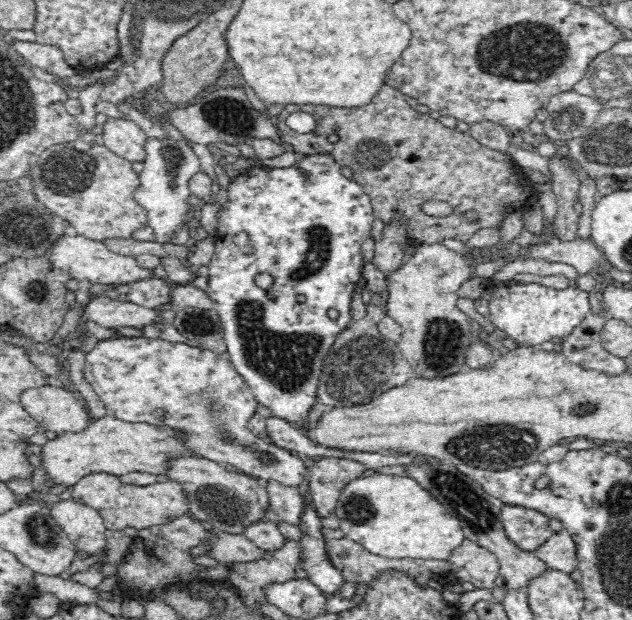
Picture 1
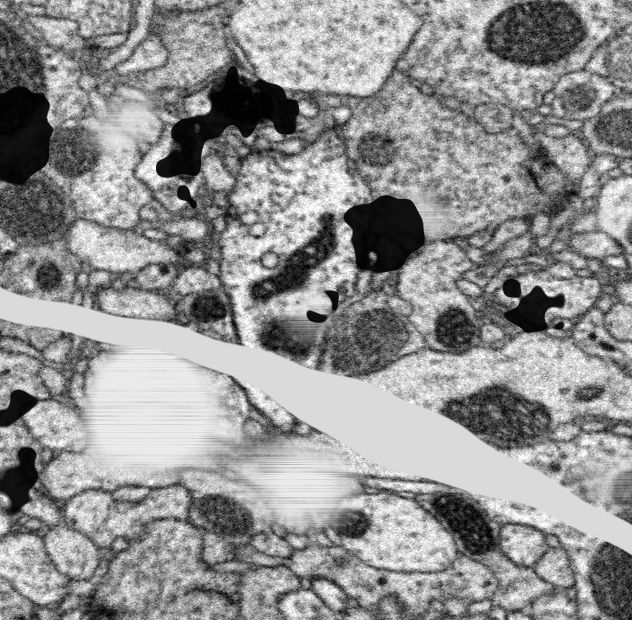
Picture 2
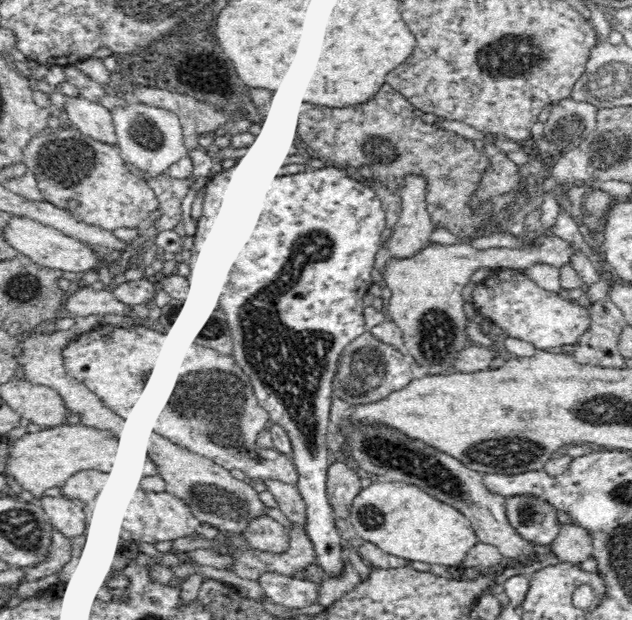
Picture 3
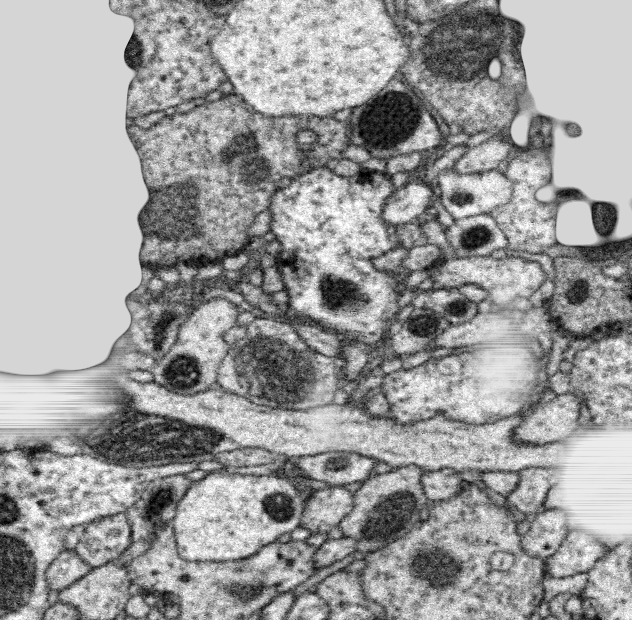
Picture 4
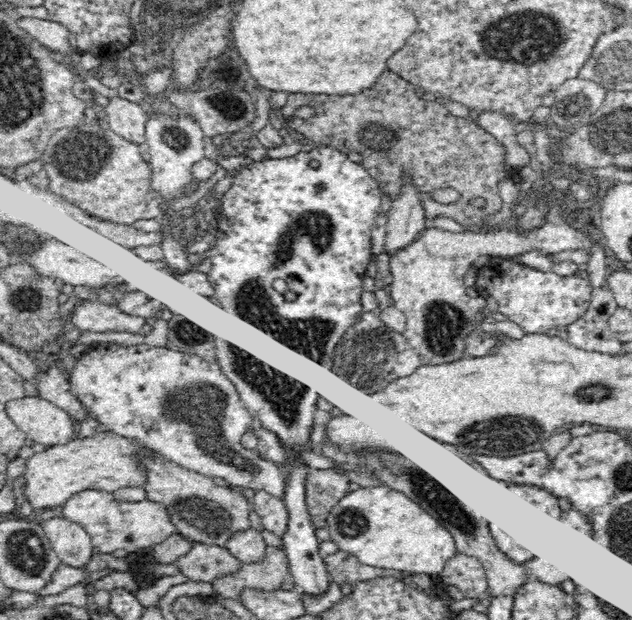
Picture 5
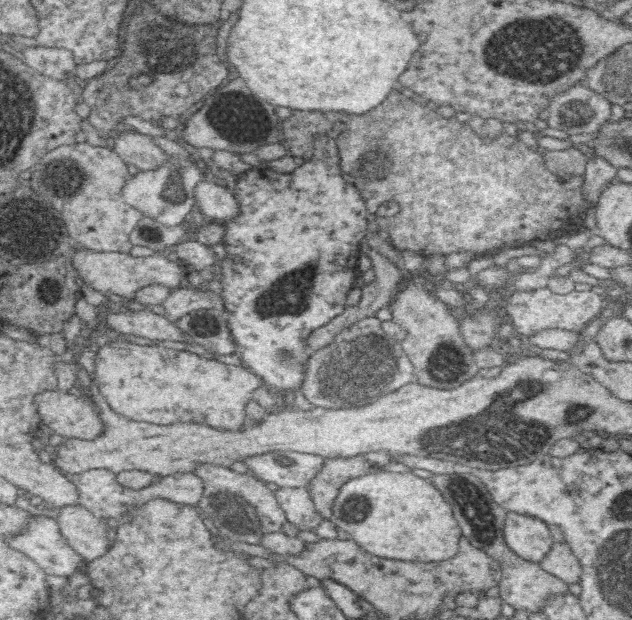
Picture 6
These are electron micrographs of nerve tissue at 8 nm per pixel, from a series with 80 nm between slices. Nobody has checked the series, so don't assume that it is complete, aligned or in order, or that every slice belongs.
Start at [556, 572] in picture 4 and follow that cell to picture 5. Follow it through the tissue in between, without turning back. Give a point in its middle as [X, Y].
[19, 550]

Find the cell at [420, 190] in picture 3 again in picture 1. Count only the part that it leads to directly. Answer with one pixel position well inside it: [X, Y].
[388, 257]

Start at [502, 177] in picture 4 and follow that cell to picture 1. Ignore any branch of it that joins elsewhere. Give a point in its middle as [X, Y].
[163, 189]

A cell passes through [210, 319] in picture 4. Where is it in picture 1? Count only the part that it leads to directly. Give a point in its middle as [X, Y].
[422, 297]

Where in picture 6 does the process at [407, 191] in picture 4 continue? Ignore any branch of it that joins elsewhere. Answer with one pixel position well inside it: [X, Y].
[217, 203]

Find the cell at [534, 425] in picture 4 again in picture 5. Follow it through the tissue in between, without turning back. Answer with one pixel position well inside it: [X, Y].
[46, 422]

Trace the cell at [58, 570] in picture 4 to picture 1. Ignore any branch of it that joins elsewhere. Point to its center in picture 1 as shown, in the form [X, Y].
[560, 555]

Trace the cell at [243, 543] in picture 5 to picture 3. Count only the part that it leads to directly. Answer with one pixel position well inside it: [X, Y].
[269, 536]

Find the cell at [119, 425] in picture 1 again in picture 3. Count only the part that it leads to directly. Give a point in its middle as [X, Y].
[44, 460]

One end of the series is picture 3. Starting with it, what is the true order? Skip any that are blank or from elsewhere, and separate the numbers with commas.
3, 5, 1, 2, 6, 4

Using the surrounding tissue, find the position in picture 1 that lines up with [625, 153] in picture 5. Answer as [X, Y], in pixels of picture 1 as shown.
[617, 167]

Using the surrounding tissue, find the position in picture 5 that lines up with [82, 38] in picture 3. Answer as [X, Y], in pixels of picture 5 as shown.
[121, 34]

